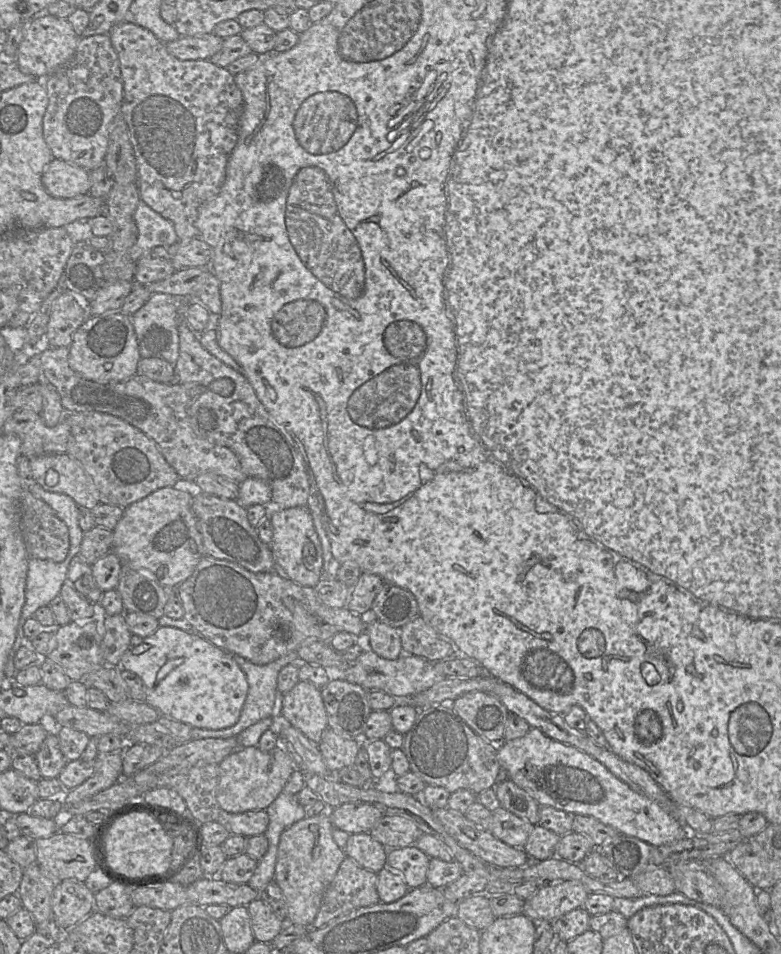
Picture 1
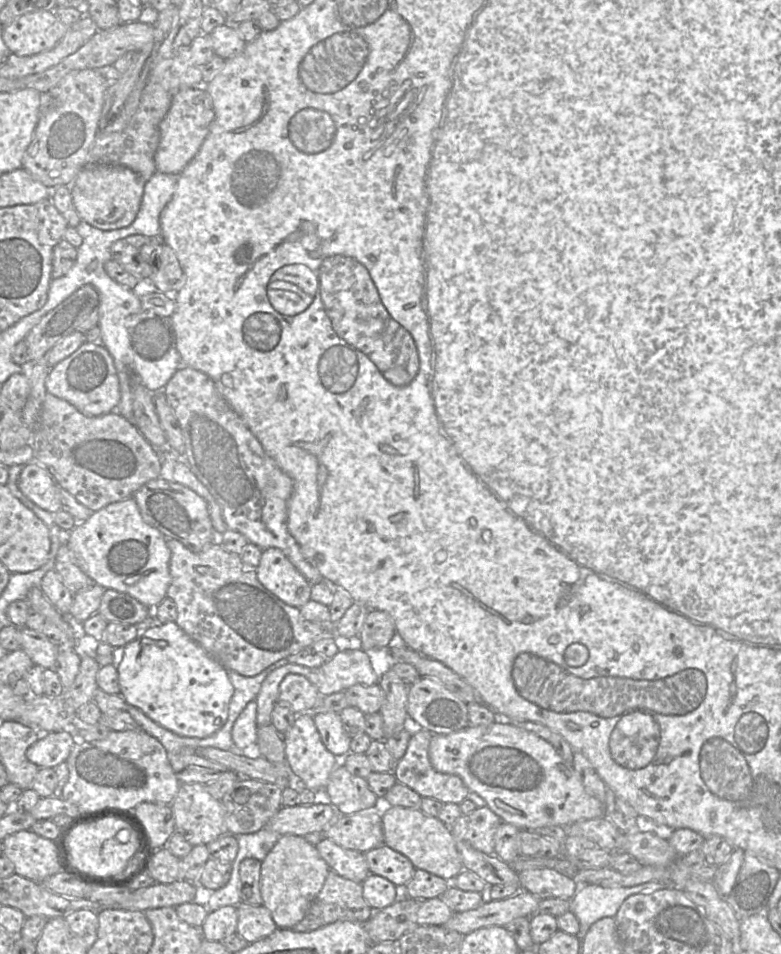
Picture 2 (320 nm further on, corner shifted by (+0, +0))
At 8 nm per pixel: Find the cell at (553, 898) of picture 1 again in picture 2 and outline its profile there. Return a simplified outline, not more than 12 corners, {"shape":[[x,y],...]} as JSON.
{"shape":[[525,890],[454,913],[442,926],[464,936],[536,914]]}

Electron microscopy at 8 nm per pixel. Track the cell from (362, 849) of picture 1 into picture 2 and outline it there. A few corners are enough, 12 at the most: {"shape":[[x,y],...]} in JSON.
{"shape":[[326,837],[315,847],[330,870],[363,883],[370,874],[365,853]]}

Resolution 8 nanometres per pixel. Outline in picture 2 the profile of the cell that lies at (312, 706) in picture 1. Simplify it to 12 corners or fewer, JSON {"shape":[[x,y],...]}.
{"shape":[[313,712],[282,735],[296,785],[325,790],[341,759],[323,744]]}

